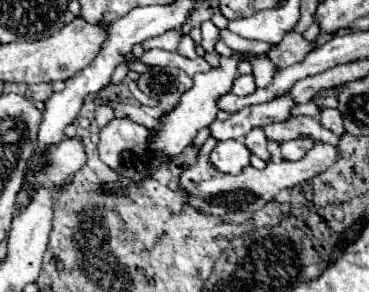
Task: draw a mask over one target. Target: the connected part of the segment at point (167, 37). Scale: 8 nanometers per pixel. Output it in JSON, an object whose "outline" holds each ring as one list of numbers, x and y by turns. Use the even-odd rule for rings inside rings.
{"outline":[[171,29,171,31,167,31,167,33,159,35,159,37,145,39,145,41,141,43,141,47,143,47,145,51,149,51,149,49,177,51,177,45,179,45,179,41,181,41,181,37,183,37,183,35,185,35,185,33,183,33,183,29]]}

